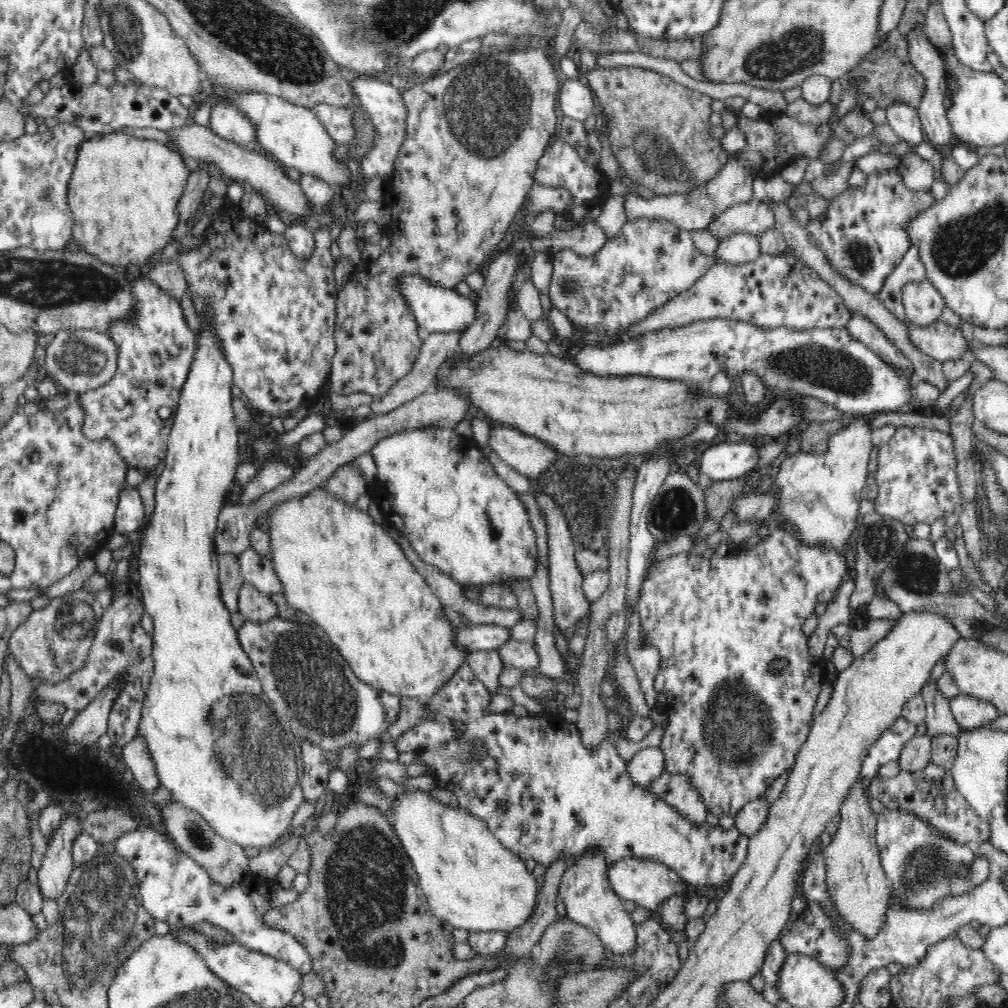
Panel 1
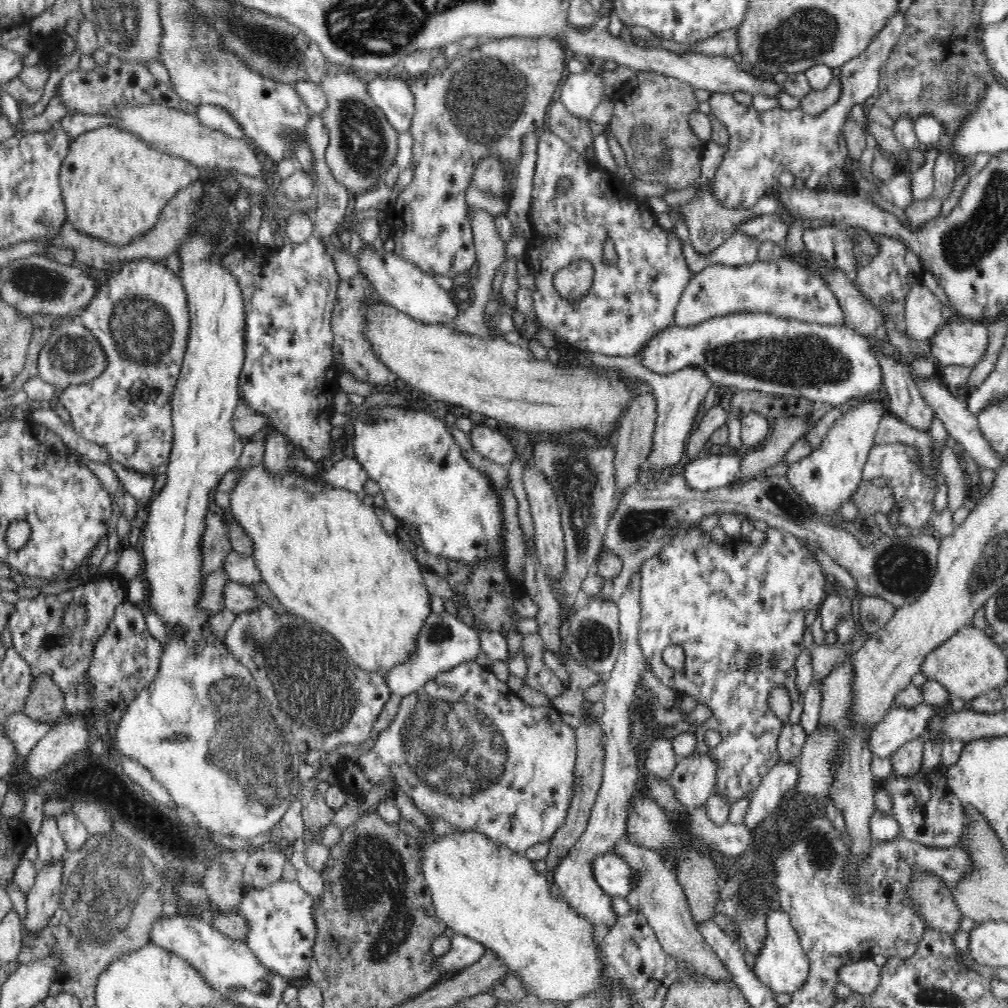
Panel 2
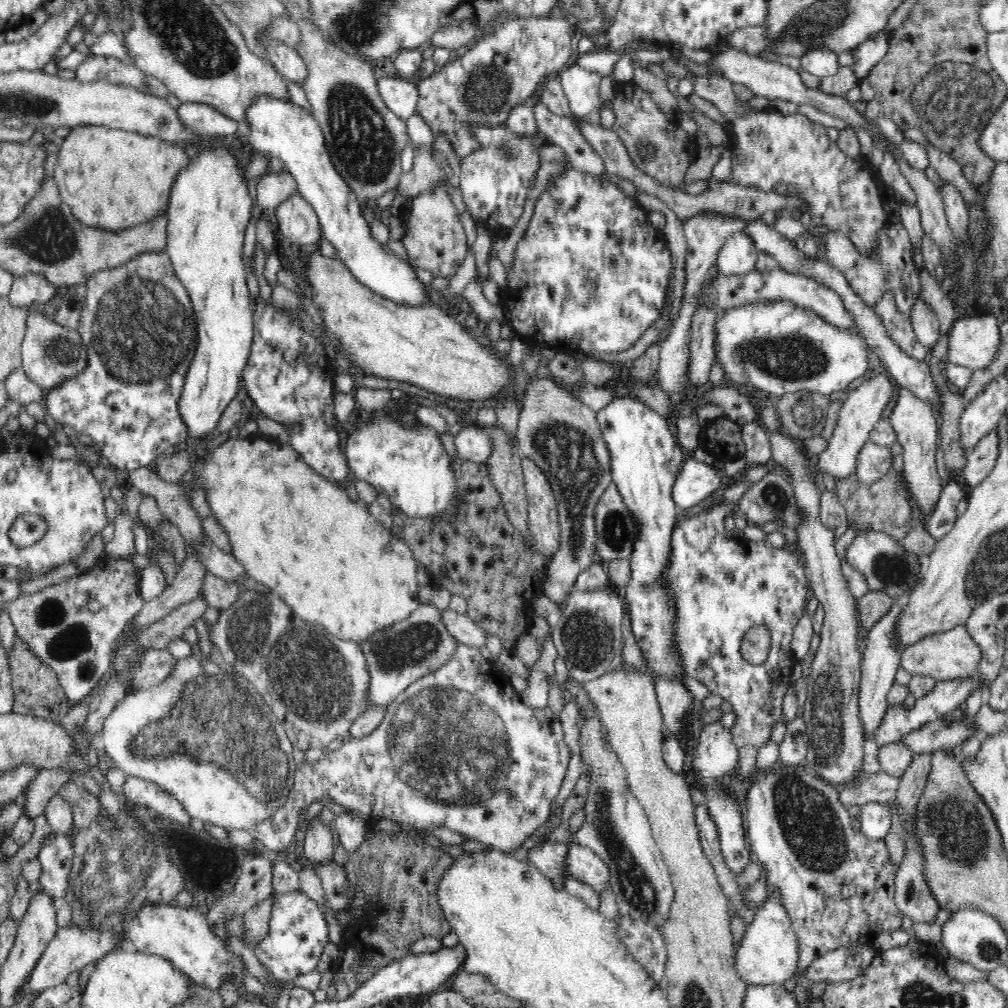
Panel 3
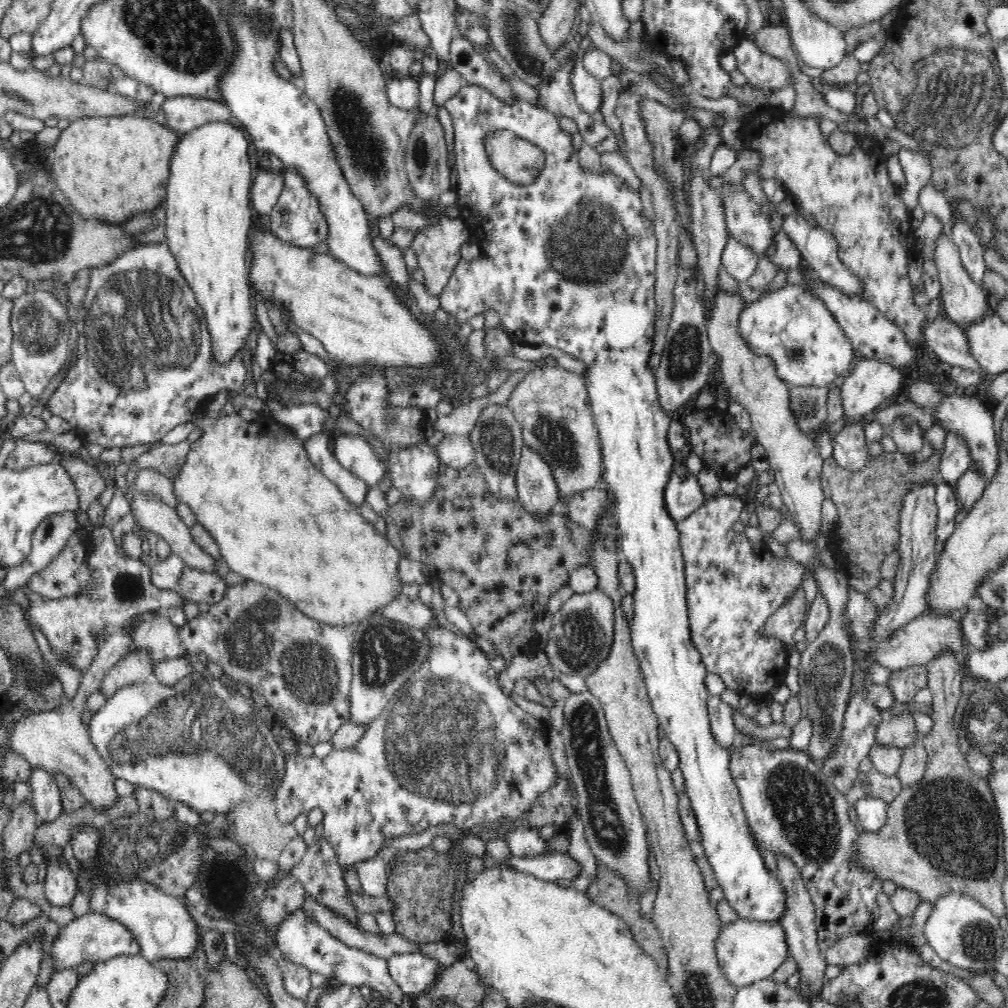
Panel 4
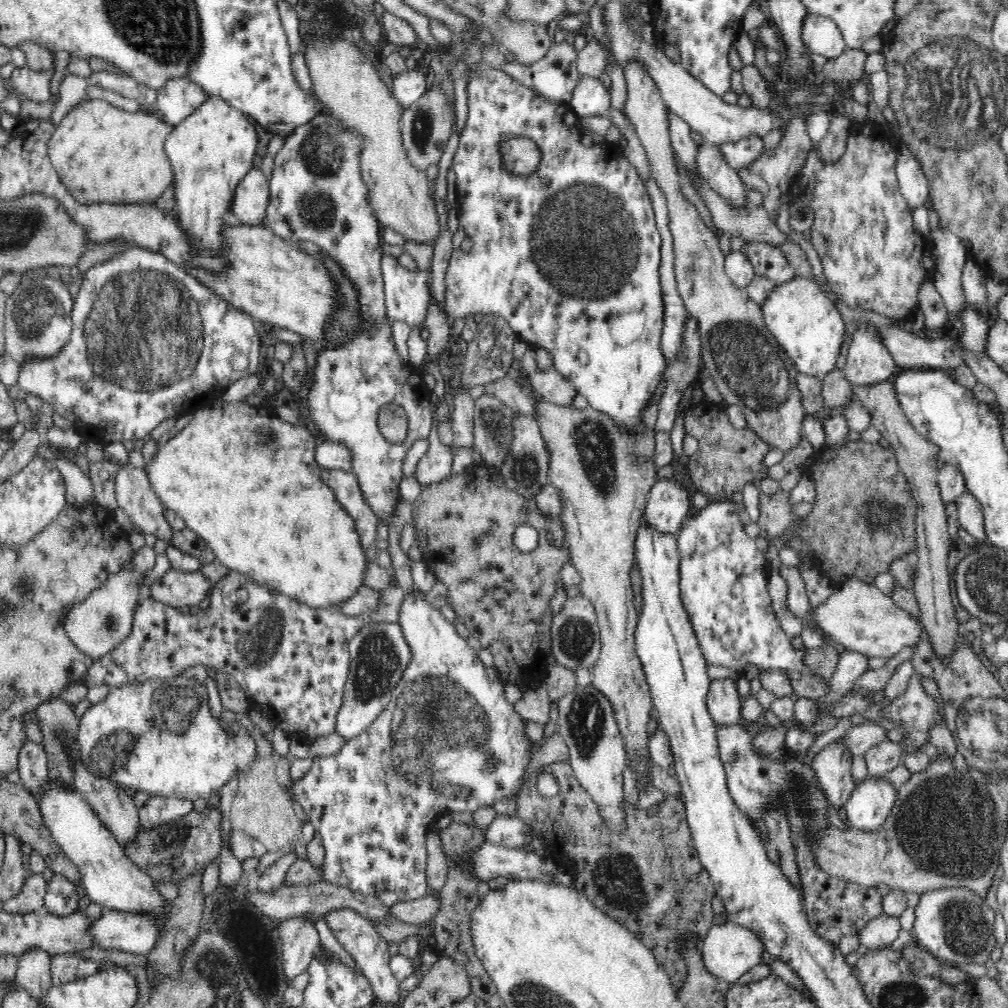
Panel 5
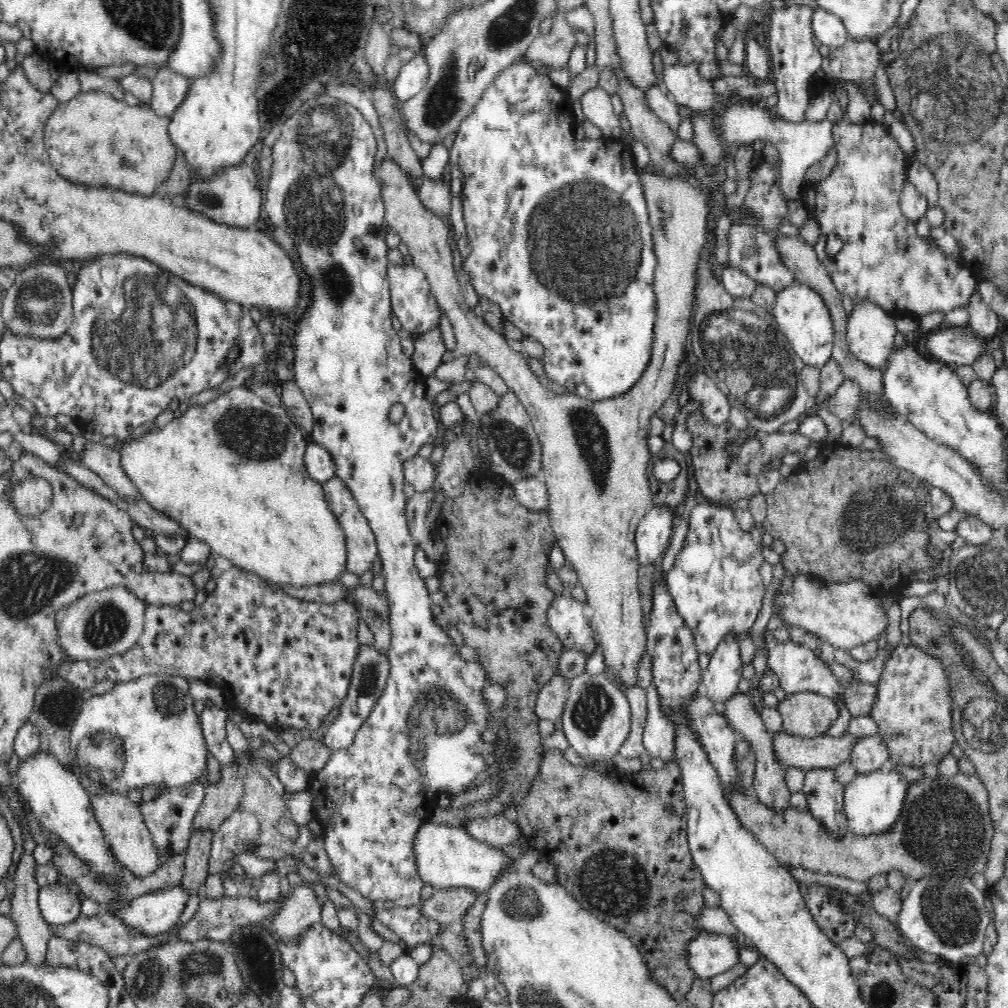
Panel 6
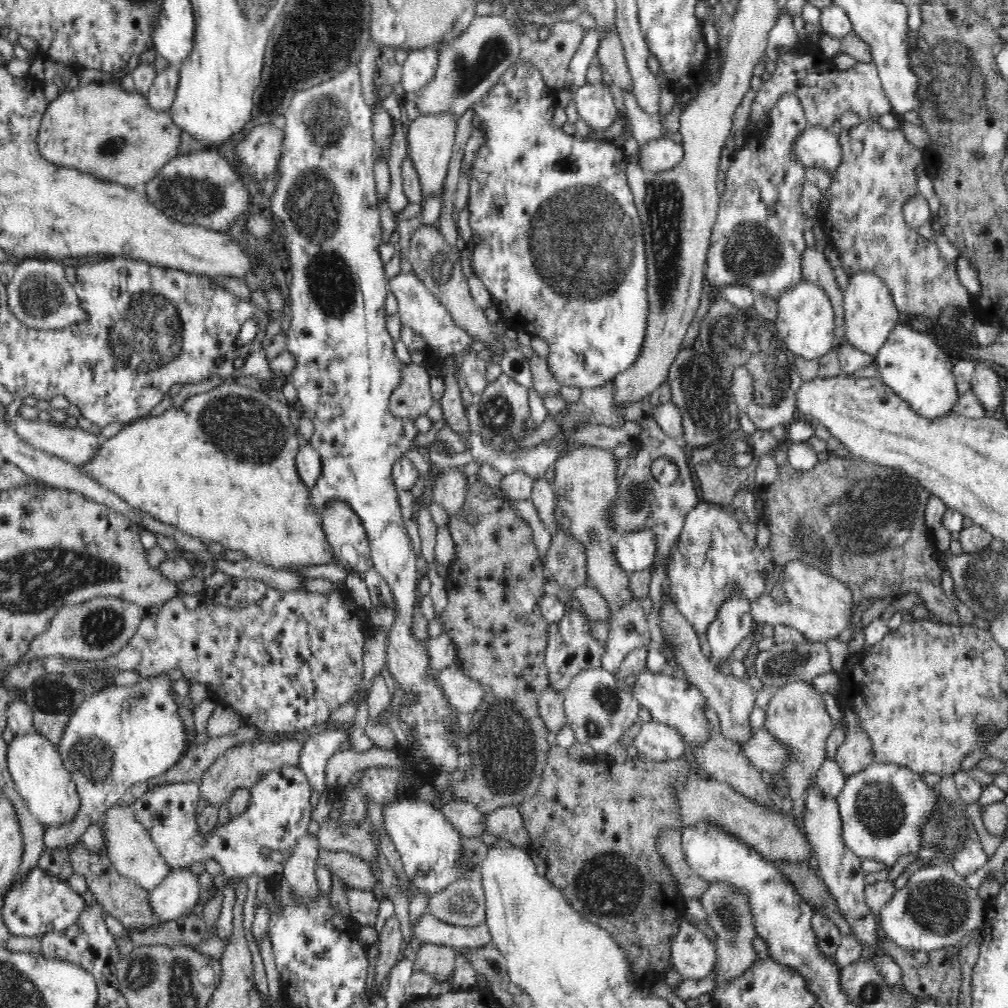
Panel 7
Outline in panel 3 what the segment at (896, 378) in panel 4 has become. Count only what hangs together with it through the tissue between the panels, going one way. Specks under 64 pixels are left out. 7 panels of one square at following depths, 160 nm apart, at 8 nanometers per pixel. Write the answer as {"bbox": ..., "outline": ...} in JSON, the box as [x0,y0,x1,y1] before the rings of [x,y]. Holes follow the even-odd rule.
{"bbox":[816,374,894,480],"outline":[[[882,374],[870,380],[864,380],[854,392],[851,389],[847,391],[847,399],[842,402],[833,434],[827,440],[828,448],[816,456],[816,472],[821,476],[826,473],[835,480],[844,480],[844,478],[855,475],[856,456],[864,447],[865,441],[870,441],[870,433],[874,424],[889,411],[894,400],[892,394],[894,394],[894,384]]]}

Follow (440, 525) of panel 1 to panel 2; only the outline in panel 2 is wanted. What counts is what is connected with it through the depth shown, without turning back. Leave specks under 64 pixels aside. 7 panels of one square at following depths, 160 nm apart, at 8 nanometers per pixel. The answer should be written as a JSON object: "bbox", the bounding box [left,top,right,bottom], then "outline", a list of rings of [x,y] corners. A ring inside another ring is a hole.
{"bbox":[352,406,505,562],"outline":[[[395,406],[395,407],[384,407],[378,410],[377,417],[373,424],[363,423],[358,417],[352,423],[352,451],[354,451],[354,458],[362,464],[364,470],[368,474],[368,477],[374,482],[380,485],[380,492],[384,493],[385,514],[393,514],[397,516],[397,521],[406,521],[416,526],[420,530],[420,536],[422,537],[424,548],[428,549],[428,552],[435,553],[436,556],[455,556],[455,560],[460,560],[464,562],[476,561],[478,558],[484,557],[484,554],[495,549],[495,541],[497,538],[497,533],[505,529],[505,516],[504,508],[502,504],[501,495],[497,492],[494,493],[492,489],[492,482],[488,477],[488,474],[480,472],[478,468],[475,468],[464,458],[463,450],[456,444],[454,436],[450,433],[448,427],[446,427],[446,422],[442,418],[434,418],[430,414],[422,414],[419,410],[412,408],[407,408],[405,406]]]}

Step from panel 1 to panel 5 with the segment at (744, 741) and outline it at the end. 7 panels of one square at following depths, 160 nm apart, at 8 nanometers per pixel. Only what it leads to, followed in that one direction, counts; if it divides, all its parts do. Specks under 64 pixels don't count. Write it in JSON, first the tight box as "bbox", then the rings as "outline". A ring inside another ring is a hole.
{"bbox":[677,500,832,700],"outline":[[[711,500],[708,502],[705,508],[702,510],[692,513],[690,518],[683,524],[683,527],[679,531],[677,536],[677,554],[680,555],[680,593],[681,593],[681,603],[684,604],[684,610],[688,613],[688,618],[692,623],[695,635],[697,636],[697,641],[702,651],[702,654],[705,656],[707,664],[717,664],[718,666],[723,666],[724,668],[729,668],[735,670],[740,674],[741,670],[744,670],[746,666],[755,666],[758,670],[770,670],[770,669],[782,669],[784,673],[788,673],[790,677],[790,683],[794,687],[794,693],[799,697],[811,697],[812,699],[818,700],[824,695],[830,694],[832,690],[832,684],[830,679],[826,677],[819,676],[814,669],[808,667],[806,663],[806,649],[796,650],[794,646],[790,643],[790,637],[784,632],[784,629],[780,627],[780,621],[776,617],[776,611],[772,608],[772,598],[768,593],[768,574],[770,567],[766,557],[760,551],[760,548],[756,545],[755,539],[747,536],[745,532],[745,526],[740,522],[738,516],[738,508],[736,503],[732,500]]]}

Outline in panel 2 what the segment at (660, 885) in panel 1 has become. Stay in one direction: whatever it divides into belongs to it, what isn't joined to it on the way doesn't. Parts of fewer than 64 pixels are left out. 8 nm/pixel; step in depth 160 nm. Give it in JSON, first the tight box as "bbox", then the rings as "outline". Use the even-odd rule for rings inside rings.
{"bbox":[591,852,633,896],"outline":[[[605,852],[602,856],[596,856],[591,861],[591,870],[593,878],[596,879],[597,886],[600,886],[601,890],[607,895],[612,896],[622,896],[629,892],[631,884],[629,882],[633,878],[629,878],[629,868],[625,866],[624,859],[619,858],[613,852]]]}

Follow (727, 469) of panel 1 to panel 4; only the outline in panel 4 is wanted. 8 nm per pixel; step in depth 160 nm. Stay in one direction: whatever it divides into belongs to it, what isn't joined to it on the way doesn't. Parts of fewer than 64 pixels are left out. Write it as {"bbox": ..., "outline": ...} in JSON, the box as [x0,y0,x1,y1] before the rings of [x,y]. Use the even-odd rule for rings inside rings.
{"bbox":[664,464,705,524],"outline":[[[676,464],[669,474],[664,492],[665,509],[673,523],[678,524],[691,516],[705,501],[697,476],[689,472],[684,464]]]}

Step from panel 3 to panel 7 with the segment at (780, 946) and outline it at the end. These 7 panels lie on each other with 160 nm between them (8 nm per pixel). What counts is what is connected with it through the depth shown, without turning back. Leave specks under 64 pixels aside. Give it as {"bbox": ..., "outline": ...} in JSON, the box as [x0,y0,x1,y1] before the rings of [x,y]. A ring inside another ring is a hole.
{"bbox":[672,914,717,978],"outline":[[[679,914],[679,932],[673,938],[672,959],[676,971],[687,978],[705,978],[709,976],[717,964],[717,948],[697,927],[691,925],[685,914]]]}

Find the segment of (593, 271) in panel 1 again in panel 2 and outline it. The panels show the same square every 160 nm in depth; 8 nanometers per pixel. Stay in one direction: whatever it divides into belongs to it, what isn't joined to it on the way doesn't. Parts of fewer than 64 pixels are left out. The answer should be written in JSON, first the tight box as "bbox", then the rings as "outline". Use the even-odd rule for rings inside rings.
{"bbox":[526,129,694,357],"outline":[[[548,129],[539,134],[531,210],[534,240],[532,244],[527,244],[526,263],[534,268],[534,311],[542,328],[556,332],[574,346],[573,350],[580,348],[597,355],[631,357],[636,356],[644,344],[660,331],[674,324],[676,305],[694,274],[682,255],[682,241],[674,235],[675,231],[657,223],[656,215],[647,202],[637,200],[617,173],[586,162],[567,142]],[[561,183],[565,183],[565,190],[559,190]],[[606,238],[614,242],[618,255],[613,264],[604,263],[602,259]],[[579,260],[592,263],[592,286],[580,300],[566,300],[555,289],[554,275]]]}

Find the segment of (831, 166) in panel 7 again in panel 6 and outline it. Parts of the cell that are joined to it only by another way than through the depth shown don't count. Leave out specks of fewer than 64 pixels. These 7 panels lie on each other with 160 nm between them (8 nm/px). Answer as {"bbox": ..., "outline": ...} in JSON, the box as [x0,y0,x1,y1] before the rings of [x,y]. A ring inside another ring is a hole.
{"bbox":[721,99,834,200],"outline":[[[749,99],[736,100],[727,115],[721,119],[723,146],[734,146],[734,144],[748,144],[756,140],[770,140],[781,154],[780,176],[782,178],[782,189],[785,196],[792,200],[803,200],[803,192],[806,188],[804,183],[804,172],[809,166],[816,164],[824,158],[827,150],[834,147],[834,126],[828,120],[816,123],[798,122],[795,124],[782,123],[778,120],[774,110],[768,110],[762,103],[753,103]]]}

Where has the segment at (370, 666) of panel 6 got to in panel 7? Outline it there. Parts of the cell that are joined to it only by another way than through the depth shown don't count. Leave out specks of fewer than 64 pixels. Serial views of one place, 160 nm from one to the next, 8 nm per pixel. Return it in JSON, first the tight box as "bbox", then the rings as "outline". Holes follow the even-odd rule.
{"bbox":[297,730,351,794],"outline":[[[326,730],[303,744],[297,757],[297,766],[307,776],[312,790],[319,794],[328,784],[325,766],[329,758],[344,744],[351,740],[351,736],[343,730]]]}

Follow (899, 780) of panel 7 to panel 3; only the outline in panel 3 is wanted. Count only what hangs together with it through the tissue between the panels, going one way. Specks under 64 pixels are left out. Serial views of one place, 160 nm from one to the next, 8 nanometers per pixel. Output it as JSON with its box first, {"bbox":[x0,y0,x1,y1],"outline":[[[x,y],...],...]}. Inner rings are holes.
{"bbox":[860,802,891,840],"outline":[[[879,802],[860,805],[860,830],[869,838],[880,840],[890,832],[891,813],[888,806]]]}

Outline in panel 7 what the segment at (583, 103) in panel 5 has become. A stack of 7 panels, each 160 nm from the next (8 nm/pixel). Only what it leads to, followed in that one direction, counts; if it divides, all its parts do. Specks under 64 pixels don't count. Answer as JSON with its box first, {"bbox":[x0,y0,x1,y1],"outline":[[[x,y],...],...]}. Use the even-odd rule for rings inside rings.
{"bbox":[574,83,617,130],"outline":[[[587,83],[576,89],[574,102],[579,118],[592,126],[593,130],[606,130],[617,120],[617,109],[612,93],[603,83]]]}

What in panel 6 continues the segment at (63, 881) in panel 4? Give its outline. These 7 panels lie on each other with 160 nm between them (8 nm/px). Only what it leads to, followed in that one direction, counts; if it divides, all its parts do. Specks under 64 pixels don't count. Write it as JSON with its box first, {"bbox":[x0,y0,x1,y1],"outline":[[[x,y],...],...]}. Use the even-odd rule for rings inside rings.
{"bbox":[38,883,82,927],"outline":[[[54,883],[39,888],[38,908],[50,927],[64,927],[79,918],[82,896],[79,887]]]}

